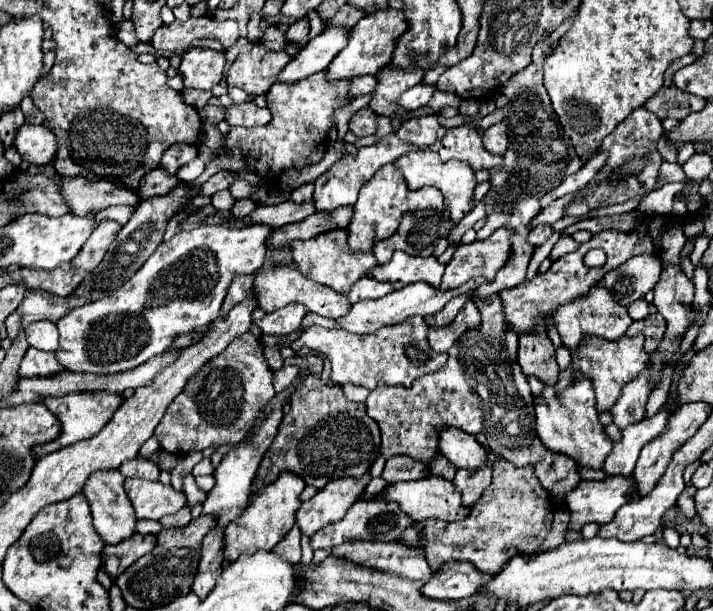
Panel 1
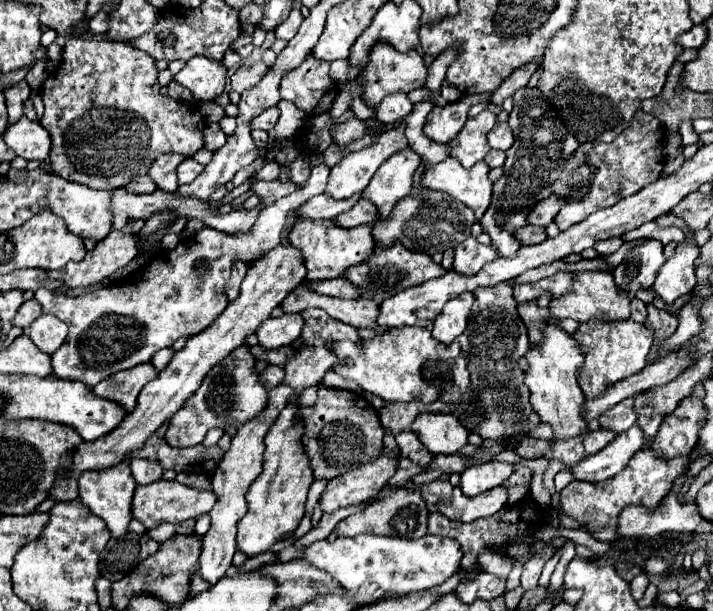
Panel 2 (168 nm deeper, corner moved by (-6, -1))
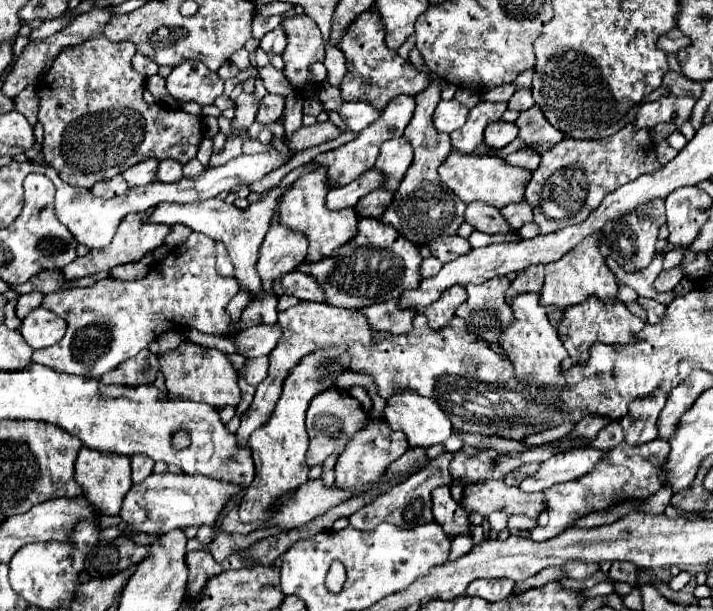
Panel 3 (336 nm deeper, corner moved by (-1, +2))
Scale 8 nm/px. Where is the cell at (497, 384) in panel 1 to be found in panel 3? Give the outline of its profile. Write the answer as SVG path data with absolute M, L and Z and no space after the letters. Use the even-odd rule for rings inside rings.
M493 277L483 285L467 285L467 301L459 305L457 315L467 321L467 329L487 343L499 343L499 337L513 321L513 311L505 301L507 277Z

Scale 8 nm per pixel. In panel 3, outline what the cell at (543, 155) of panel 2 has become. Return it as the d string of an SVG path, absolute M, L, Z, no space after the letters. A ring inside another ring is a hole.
M533 105L527 111L521 111L515 125L519 127L519 139L525 143L525 151L535 151L531 145L533 143L551 143L557 145L559 141L565 139L561 131L557 131L547 119L543 117L543 111L539 105Z

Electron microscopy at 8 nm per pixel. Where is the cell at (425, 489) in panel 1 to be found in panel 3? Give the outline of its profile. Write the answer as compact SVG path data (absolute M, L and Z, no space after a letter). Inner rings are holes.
M483 481L483 483L473 483L469 487L465 487L463 491L463 499L461 499L461 505L467 513L481 513L481 515L489 515L497 509L503 509L507 511L509 515L513 513L523 513L523 515L529 515L533 519L539 517L539 513L545 509L545 499L543 499L543 493L523 493L519 487L507 487L503 481Z

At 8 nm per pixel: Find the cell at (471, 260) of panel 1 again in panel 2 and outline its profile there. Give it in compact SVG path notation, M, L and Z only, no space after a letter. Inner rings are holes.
M468 238L464 242L460 242L454 248L454 264L452 270L464 274L464 276L472 276L476 274L488 260L494 260L498 256L498 252L492 246L484 246L480 244L476 238Z

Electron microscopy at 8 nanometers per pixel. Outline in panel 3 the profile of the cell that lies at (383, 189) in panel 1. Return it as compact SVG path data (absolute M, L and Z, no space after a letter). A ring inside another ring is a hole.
M405 137L385 141L381 145L381 153L377 157L375 167L383 173L383 189L387 191L397 191L399 183L405 177L405 171L409 169L413 161L413 149Z

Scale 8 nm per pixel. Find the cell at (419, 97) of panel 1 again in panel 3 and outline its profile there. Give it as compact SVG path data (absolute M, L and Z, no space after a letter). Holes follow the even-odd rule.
M343 103L341 109L339 109L339 115L345 119L345 123L349 125L351 131L359 133L361 129L365 129L367 125L377 121L381 117L381 111L379 109L371 109L371 105Z

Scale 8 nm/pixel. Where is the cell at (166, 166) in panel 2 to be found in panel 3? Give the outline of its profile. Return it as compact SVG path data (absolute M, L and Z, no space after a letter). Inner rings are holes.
M155 159L143 161L143 163L127 169L127 171L123 173L123 177L125 177L125 181L127 181L129 185L133 185L133 187L137 187L137 185L147 185L147 183L155 183L155 169L157 169L157 167L159 167L159 161L155 161Z

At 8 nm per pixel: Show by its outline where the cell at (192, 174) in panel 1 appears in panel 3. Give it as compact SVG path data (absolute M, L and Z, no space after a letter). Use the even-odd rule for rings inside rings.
M163 159L159 163L159 171L157 171L157 179L163 183L171 183L171 181L181 181L183 175L183 165L179 161L171 161L171 159Z

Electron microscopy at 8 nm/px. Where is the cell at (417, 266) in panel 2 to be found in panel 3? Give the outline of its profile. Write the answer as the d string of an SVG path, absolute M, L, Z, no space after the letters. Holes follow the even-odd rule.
M363 217L359 219L359 233L353 241L323 261L299 265L299 271L311 273L317 279L327 293L327 303L345 309L359 309L397 299L403 289L417 289L421 283L421 261L423 257L419 247L403 239L395 229L391 229L391 225L385 225L379 219Z

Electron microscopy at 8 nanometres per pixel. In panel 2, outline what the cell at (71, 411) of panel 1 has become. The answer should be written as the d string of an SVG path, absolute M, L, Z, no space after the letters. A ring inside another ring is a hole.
M144 362L136 368L130 368L128 372L116 372L108 380L102 380L100 384L94 386L94 394L100 398L116 400L132 412L140 390L144 388L144 384L148 384L156 376L158 376L158 370L150 362Z

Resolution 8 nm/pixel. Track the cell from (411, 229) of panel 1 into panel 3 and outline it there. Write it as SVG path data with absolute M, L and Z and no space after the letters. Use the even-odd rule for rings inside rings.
M431 79L427 89L423 89L423 93L417 93L413 99L415 99L417 107L415 107L413 119L409 121L403 137L407 137L407 141L411 143L411 147L415 151L415 159L413 159L411 167L407 169L405 179L401 181L391 205L381 215L381 221L395 227L399 233L403 233L403 237L407 237L409 241L415 241L415 245L421 247L421 245L429 245L429 241L435 237L457 235L461 223L465 221L463 213L467 209L467 203L463 203L459 197L455 197L455 193L447 185L443 185L437 175L437 167L445 161L445 157L451 151L449 135L439 133L433 127L433 119L431 119L431 115L441 101L439 81Z

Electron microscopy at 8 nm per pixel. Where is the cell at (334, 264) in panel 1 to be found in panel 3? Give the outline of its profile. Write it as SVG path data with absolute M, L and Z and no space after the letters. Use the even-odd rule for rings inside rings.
M317 169L313 173L305 173L301 175L293 187L281 197L279 203L279 217L281 223L285 227L289 227L291 231L303 233L309 241L309 251L307 251L307 263L331 257L331 253L335 249L339 249L341 245L347 245L347 241L351 241L351 237L355 237L357 233L357 215L353 213L353 209L341 209L341 211L329 211L325 207L325 195L327 195L327 185L325 185L325 169Z

